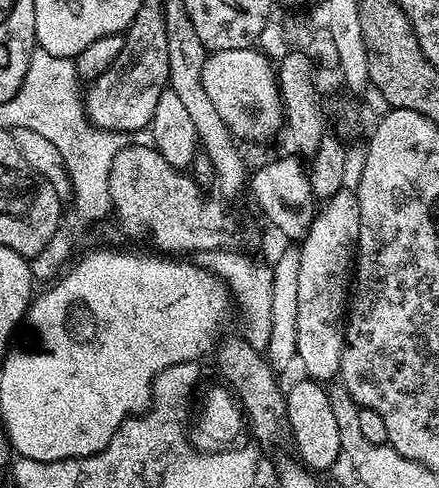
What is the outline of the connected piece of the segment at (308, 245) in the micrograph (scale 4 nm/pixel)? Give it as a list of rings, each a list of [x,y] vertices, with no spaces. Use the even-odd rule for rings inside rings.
[[[343,187],[335,195],[324,198],[322,205],[325,206],[323,206],[322,209],[318,208],[316,210],[311,227],[307,231],[307,235],[301,242],[299,242],[299,252],[297,253],[297,258],[299,259],[299,327],[297,328],[297,361],[299,362],[299,365],[302,365],[302,367],[305,368],[304,376],[306,378],[320,381],[322,383],[329,383],[341,372],[341,352],[345,346],[345,323],[347,320],[347,290],[351,285],[351,266],[355,261],[357,236],[359,235],[359,199],[354,190]]]

